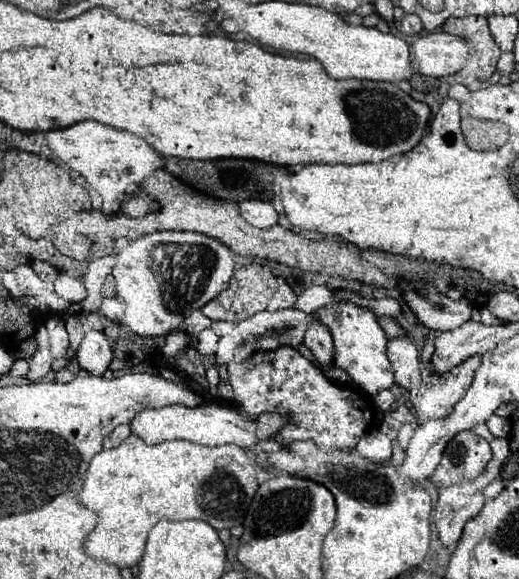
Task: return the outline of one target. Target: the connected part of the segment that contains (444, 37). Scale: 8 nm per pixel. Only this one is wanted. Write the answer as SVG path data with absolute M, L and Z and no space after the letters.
M444 31L428 33L416 39L410 47L410 53L418 73L430 77L446 77L460 71L470 55L464 37Z

